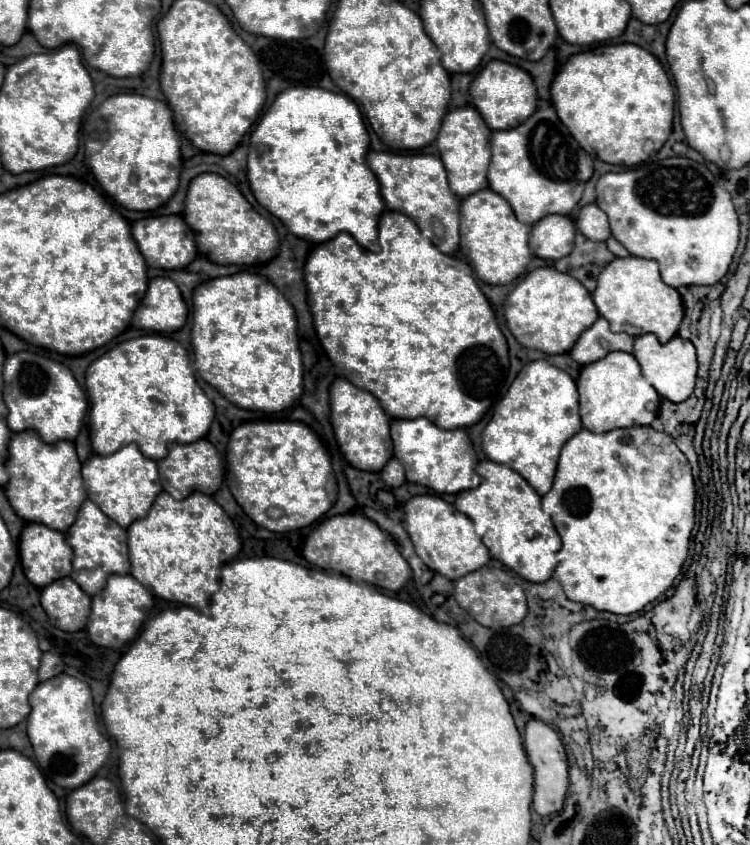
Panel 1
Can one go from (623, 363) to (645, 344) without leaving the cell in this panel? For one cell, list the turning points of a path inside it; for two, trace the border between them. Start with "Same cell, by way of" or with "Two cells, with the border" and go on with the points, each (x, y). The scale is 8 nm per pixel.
Two cells, with the border (632, 353), (641, 367), (645, 380), (657, 390), (662, 399)

